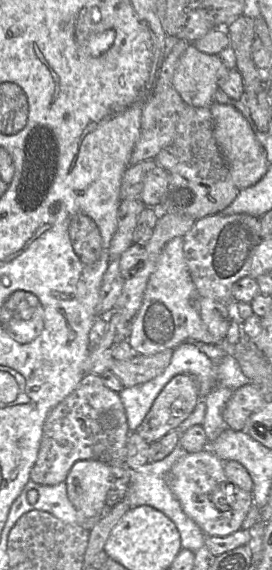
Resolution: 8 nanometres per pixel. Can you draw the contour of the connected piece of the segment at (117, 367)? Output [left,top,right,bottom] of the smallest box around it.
[110,350,173,387]

